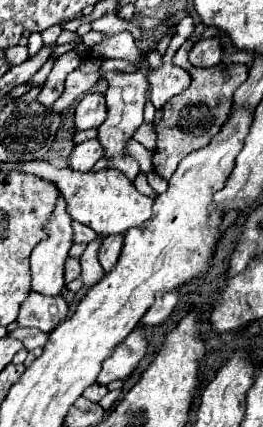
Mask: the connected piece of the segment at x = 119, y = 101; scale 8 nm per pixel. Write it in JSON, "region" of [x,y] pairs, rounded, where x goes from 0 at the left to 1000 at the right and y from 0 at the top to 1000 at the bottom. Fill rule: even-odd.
{"region":[[[513,166],[513,171],[399,171],[399,185],[414,190],[407,208],[407,279],[369,302],[369,330],[384,335],[399,368],[414,372],[414,391],[460,400],[490,424],[513,424],[529,410],[529,382],[483,363],[475,340],[506,321],[513,302],[544,288],[544,251],[559,227],[559,166]]]}

